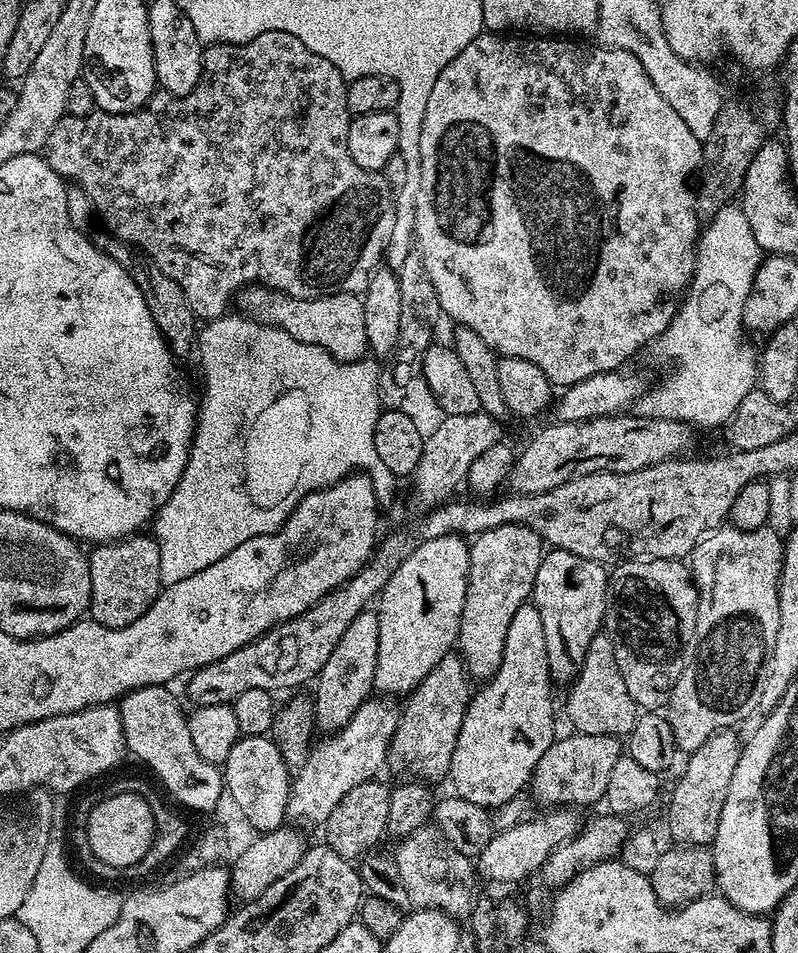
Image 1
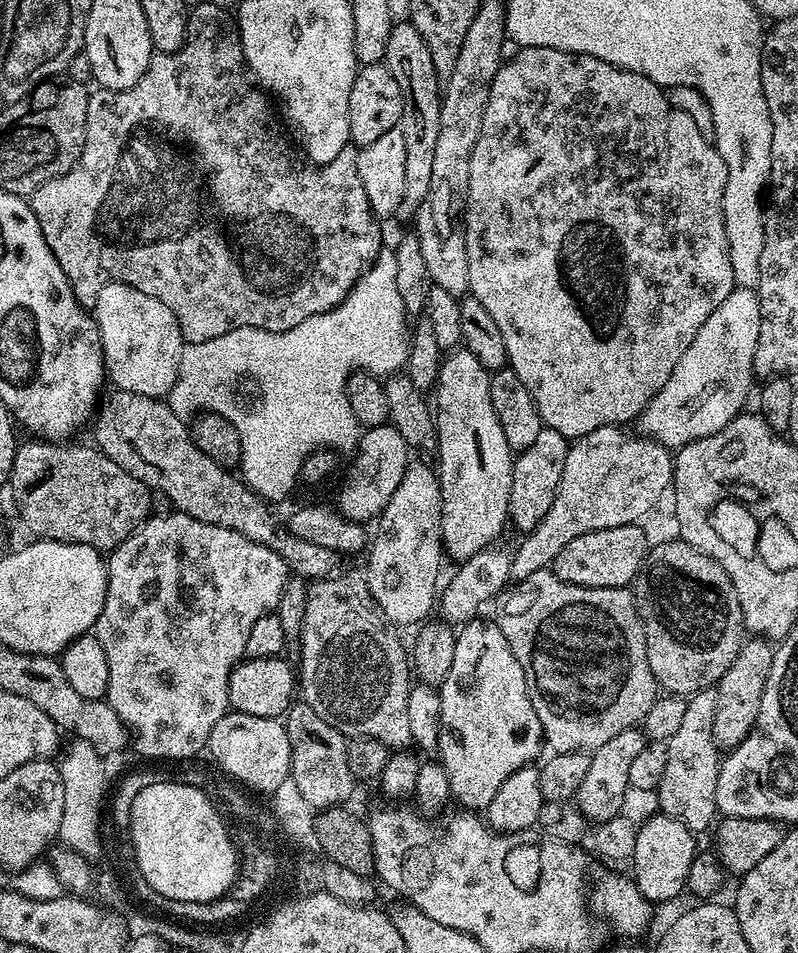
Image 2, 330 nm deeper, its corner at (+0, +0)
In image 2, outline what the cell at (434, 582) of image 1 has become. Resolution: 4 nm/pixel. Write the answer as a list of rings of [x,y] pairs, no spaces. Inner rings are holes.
[[[460,346],[455,350],[449,351],[447,355],[440,361],[440,373],[434,385],[434,393],[436,392],[436,404],[434,400],[434,415],[436,417],[436,442],[437,455],[440,456],[440,464],[438,463],[438,475],[440,478],[440,493],[442,494],[442,518],[440,519],[440,529],[442,530],[442,542],[444,543],[444,551],[449,557],[452,556],[456,562],[463,562],[471,558],[474,554],[478,554],[484,548],[493,547],[497,543],[496,540],[503,530],[504,524],[509,523],[508,503],[510,502],[510,482],[512,481],[512,462],[514,453],[512,447],[506,442],[506,434],[502,434],[502,422],[498,422],[498,414],[494,414],[494,406],[490,398],[490,382],[492,377],[487,368],[482,366],[482,362],[478,362],[478,358],[468,352],[468,349]]]

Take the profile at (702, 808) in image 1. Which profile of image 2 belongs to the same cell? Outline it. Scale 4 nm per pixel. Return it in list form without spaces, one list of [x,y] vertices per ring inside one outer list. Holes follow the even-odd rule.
[[[748,638],[741,644],[734,662],[730,662],[730,670],[722,674],[720,681],[714,685],[716,705],[714,706],[714,742],[721,750],[731,750],[742,743],[756,725],[758,710],[762,706],[762,694],[766,690],[766,678],[770,678],[770,666],[774,648],[769,641],[763,638]]]

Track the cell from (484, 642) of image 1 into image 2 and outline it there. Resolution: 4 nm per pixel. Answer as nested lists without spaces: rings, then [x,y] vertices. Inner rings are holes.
[[[541,427],[538,438],[526,446],[512,462],[512,481],[510,482],[510,502],[508,518],[511,527],[516,527],[520,534],[527,534],[546,518],[546,510],[554,503],[554,494],[558,494],[558,482],[562,482],[562,470],[566,466],[566,454],[570,441],[558,430]]]

